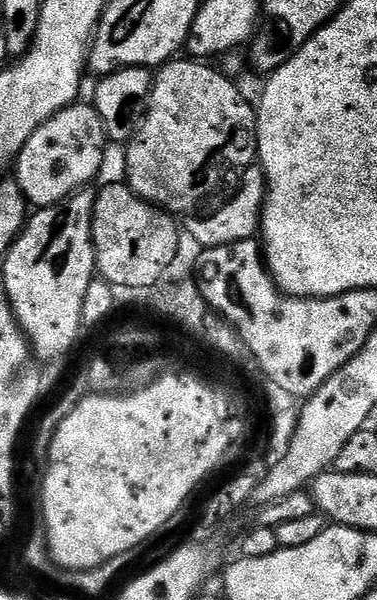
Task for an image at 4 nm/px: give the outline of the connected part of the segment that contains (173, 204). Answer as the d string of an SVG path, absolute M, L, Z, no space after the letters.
M192 57L181 58L174 58L156 72L145 120L124 148L125 163L129 166L127 185L140 199L146 199L153 206L170 213L189 211L199 206L220 185L228 167L252 167L259 159L254 104L249 104L244 93L213 65Z

